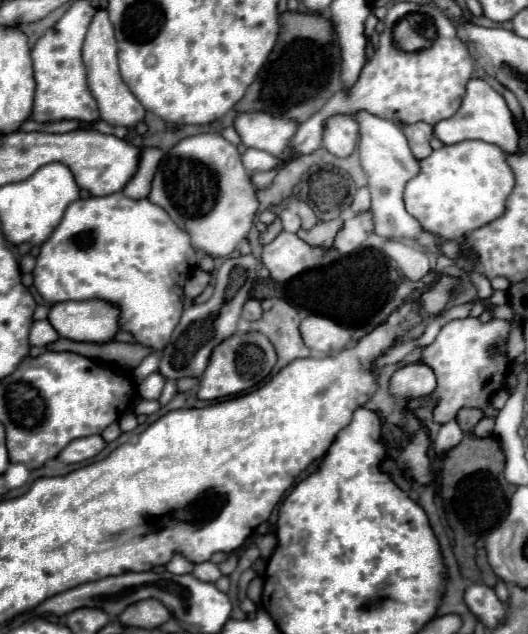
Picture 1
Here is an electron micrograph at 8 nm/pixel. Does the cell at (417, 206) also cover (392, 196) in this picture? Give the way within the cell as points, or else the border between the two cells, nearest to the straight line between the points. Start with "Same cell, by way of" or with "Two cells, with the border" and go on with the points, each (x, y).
Two cells, with the border (416, 176), (405, 185), (403, 201), (406, 212), (409, 212), (410, 216), (413, 216), (426, 232), (429, 232)

